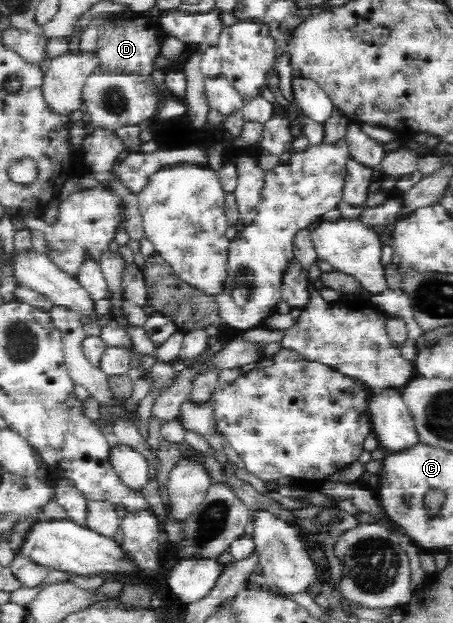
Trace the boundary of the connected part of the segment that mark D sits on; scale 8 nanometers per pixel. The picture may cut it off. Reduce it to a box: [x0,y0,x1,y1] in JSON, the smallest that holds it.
[96,17,162,76]

